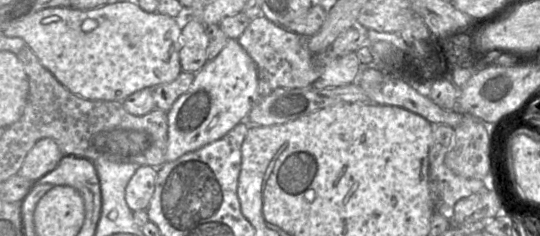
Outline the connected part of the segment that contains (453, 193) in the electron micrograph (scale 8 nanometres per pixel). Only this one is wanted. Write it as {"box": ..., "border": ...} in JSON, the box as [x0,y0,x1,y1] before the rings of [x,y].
{"box":[428,124,484,220],"border":[[[432,124],[432,144],[428,155],[428,182],[433,213],[439,213],[447,220],[451,220],[454,214],[455,204],[466,197],[478,192],[484,187],[481,179],[464,178],[453,173],[444,163],[445,154],[453,141],[454,128],[444,124]]]}

